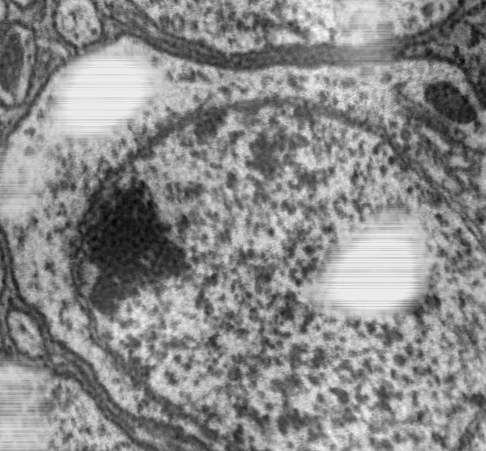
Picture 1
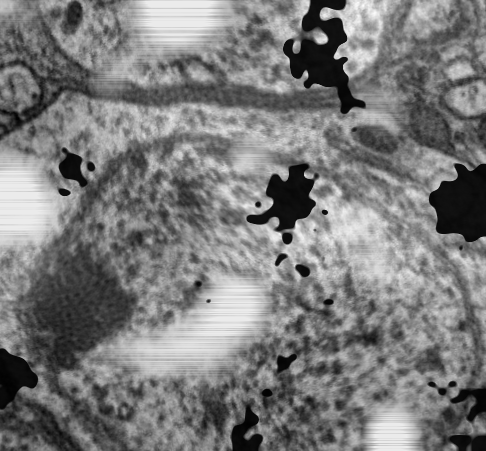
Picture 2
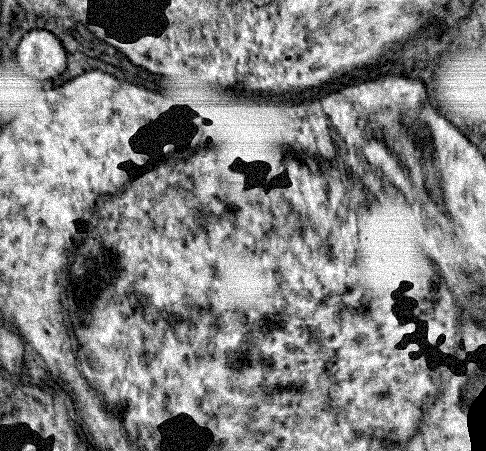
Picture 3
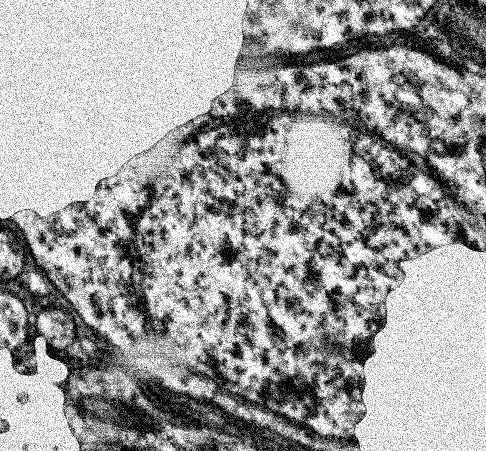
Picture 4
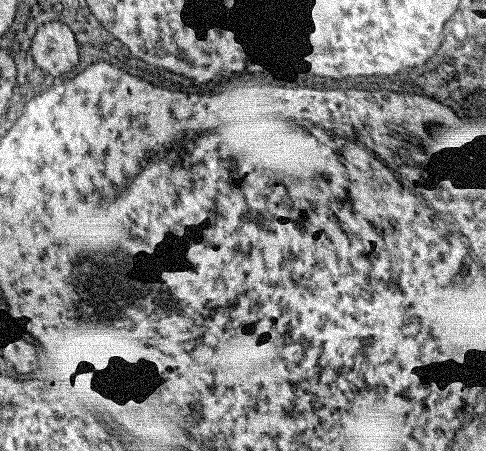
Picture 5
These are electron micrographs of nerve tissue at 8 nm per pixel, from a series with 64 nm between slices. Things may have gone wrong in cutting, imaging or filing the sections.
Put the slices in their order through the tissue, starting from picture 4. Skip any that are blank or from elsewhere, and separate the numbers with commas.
4, 3, 5, 1, 2

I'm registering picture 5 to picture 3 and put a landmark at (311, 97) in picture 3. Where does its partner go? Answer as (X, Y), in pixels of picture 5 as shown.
(335, 88)

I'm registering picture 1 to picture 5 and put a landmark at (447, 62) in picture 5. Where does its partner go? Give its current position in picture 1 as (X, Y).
(471, 21)

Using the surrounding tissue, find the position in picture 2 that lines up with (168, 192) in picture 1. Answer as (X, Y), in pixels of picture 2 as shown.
(115, 247)

